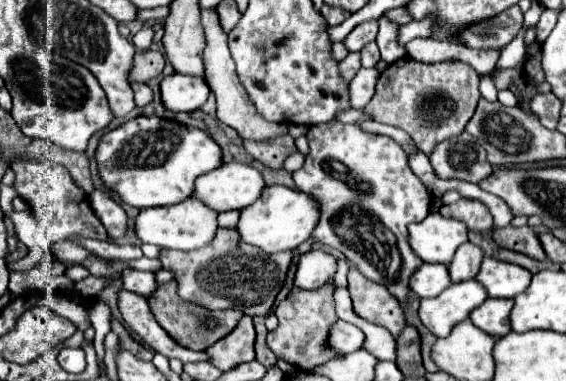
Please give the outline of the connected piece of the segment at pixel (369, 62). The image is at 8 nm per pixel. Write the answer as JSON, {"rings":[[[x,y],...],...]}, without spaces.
{"rings":[[[376,42],[366,44],[366,48],[362,48],[360,54],[362,54],[362,66],[364,66],[364,68],[376,66],[378,60],[380,60],[380,50],[378,50],[378,44],[376,44]]]}

